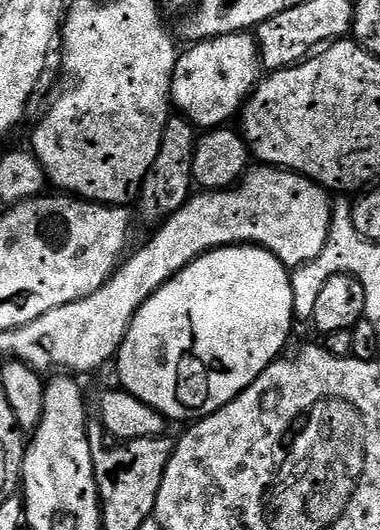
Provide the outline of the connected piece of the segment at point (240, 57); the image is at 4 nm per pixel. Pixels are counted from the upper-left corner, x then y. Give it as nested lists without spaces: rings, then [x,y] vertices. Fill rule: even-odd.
[[[252,33],[228,34],[195,42],[177,59],[173,73],[171,102],[182,115],[202,131],[226,125],[228,118],[236,119],[263,74],[257,39]]]

